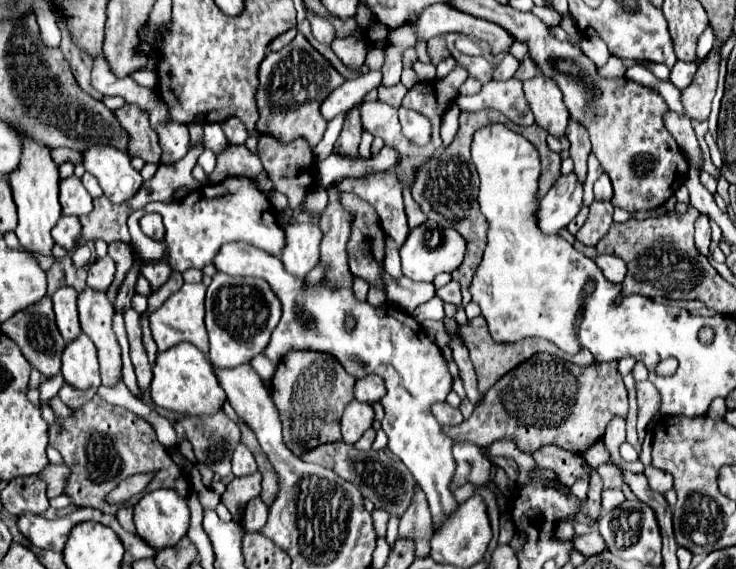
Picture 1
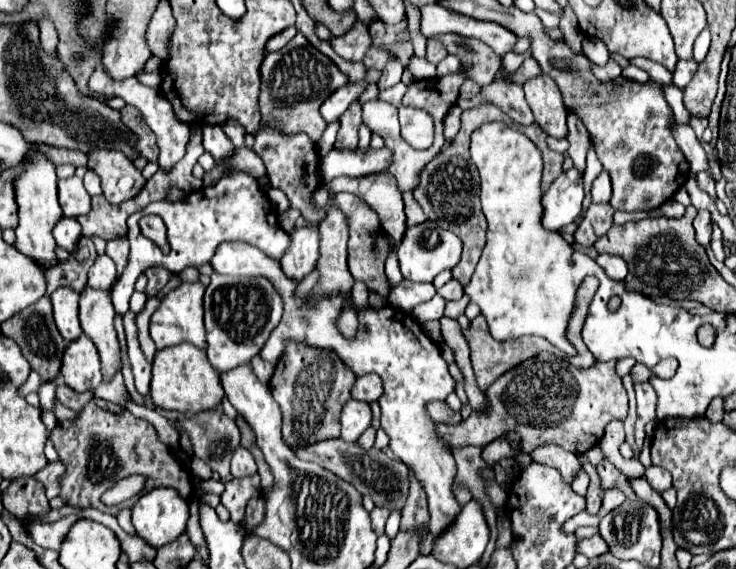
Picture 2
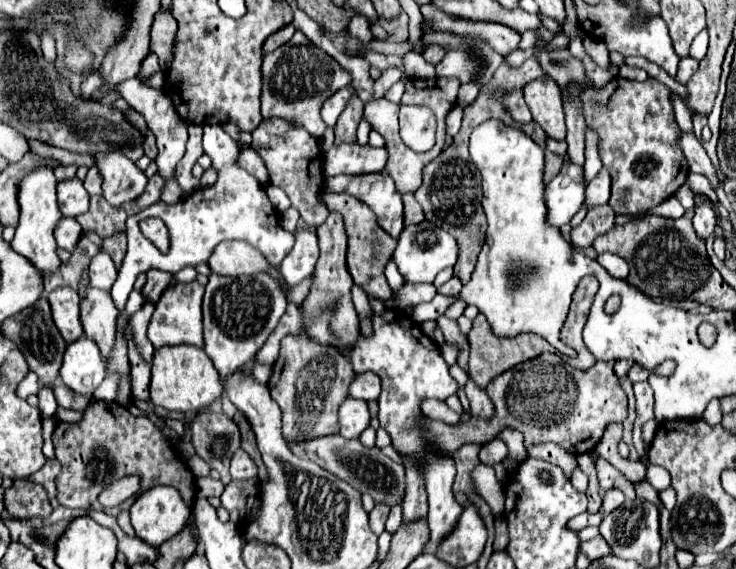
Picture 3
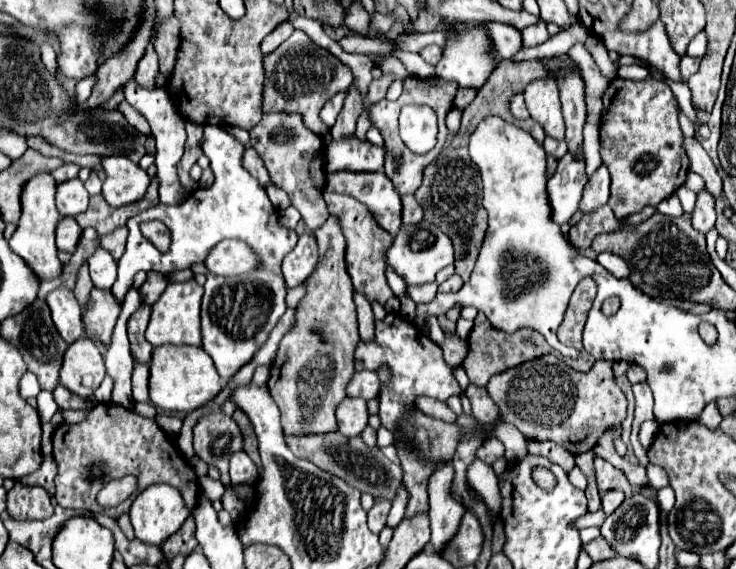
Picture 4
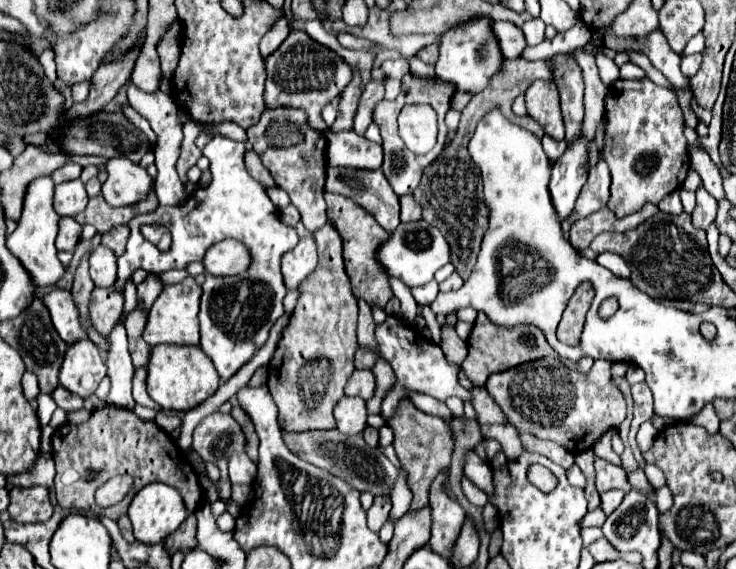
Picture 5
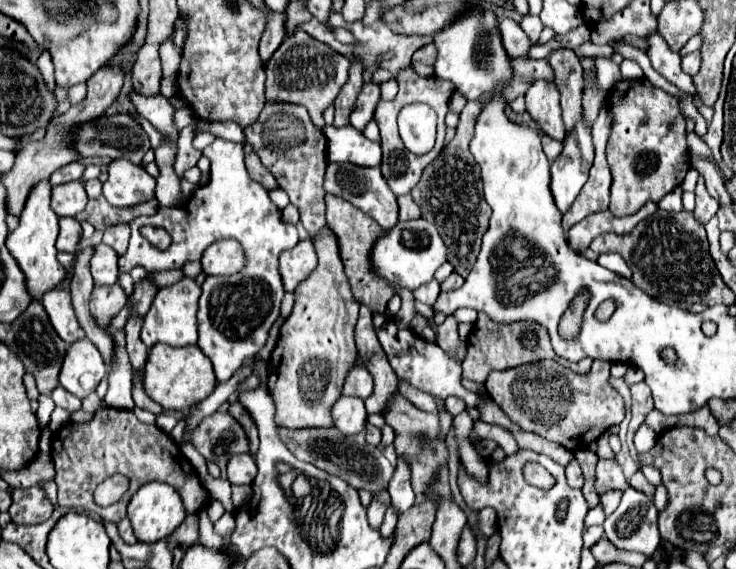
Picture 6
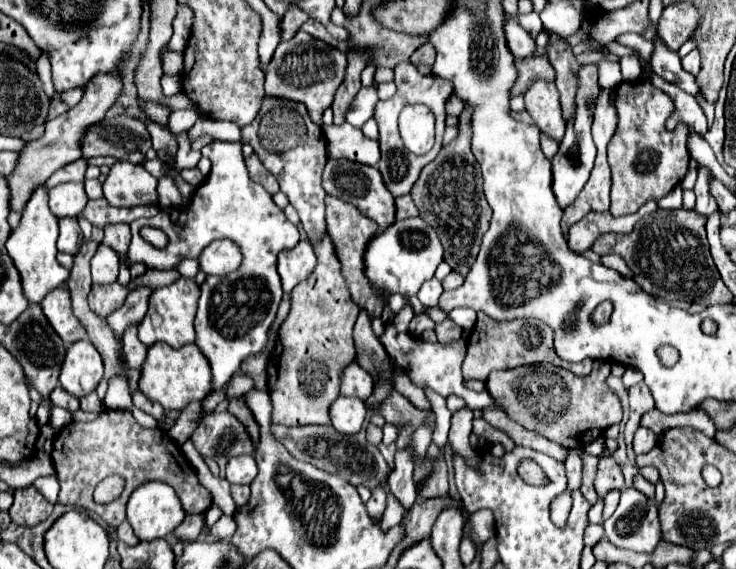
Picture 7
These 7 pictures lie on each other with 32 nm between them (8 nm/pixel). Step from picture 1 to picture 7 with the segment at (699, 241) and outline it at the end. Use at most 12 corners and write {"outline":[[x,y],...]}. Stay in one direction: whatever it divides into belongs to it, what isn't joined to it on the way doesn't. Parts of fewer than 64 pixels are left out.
{"outline":[[698,170],[696,212],[704,218],[718,210],[708,192],[708,170]]}

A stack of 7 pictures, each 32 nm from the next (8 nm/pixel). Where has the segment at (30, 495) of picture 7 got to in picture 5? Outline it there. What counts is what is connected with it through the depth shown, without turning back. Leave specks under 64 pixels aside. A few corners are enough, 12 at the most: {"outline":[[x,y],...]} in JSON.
{"outline":[[42,486],[10,492],[16,522],[48,520],[52,504]]}

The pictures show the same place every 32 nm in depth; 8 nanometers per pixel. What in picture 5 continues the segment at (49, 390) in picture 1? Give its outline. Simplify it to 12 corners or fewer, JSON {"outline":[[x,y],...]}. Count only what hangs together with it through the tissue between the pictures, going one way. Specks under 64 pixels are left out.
{"outline":[[50,393],[37,397],[37,416],[42,426],[49,424],[58,406]]}

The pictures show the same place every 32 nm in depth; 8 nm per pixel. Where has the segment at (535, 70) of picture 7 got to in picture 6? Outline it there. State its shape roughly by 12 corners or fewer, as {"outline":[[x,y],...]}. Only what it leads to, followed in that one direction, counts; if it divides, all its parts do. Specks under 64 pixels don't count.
{"outline":[[512,60],[514,76],[502,90],[508,102],[530,88],[538,78],[552,80],[552,68],[546,60]]}

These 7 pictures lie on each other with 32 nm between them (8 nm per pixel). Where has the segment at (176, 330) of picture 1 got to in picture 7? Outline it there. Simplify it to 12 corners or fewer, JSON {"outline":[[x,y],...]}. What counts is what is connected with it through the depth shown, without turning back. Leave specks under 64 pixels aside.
{"outline":[[180,278],[152,292],[138,338],[172,348],[196,340],[200,288]]}

